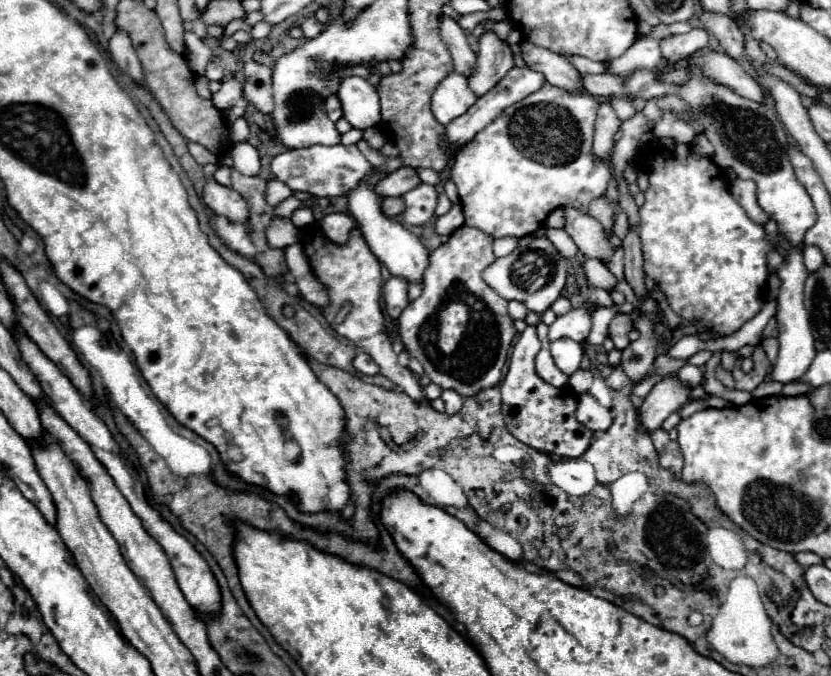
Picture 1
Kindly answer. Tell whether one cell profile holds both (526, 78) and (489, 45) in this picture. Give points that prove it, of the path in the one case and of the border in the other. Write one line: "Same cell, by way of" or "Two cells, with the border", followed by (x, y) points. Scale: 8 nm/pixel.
Two cells, with the border (478, 98), (485, 95), (487, 91), (492, 90), (493, 87), (496, 87), (497, 83), (513, 67), (516, 67)

